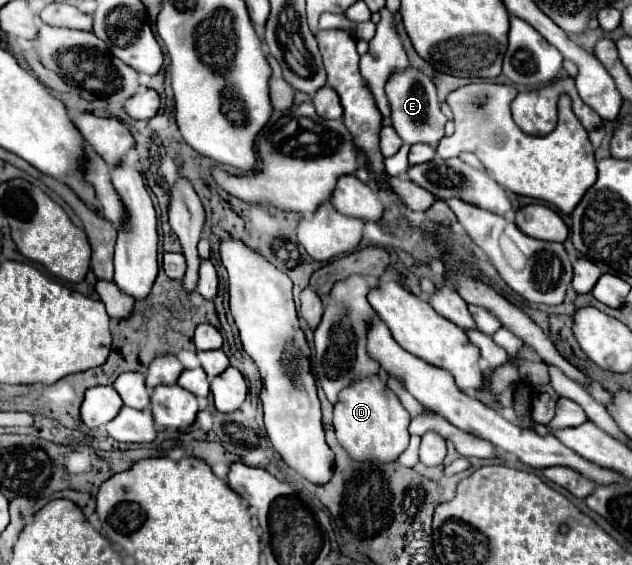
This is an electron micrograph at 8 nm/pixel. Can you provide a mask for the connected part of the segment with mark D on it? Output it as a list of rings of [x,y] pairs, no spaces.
[[[378,375],[342,389],[338,403],[334,405],[334,429],[338,443],[354,461],[396,461],[408,447],[408,425],[410,413],[402,407],[400,399],[386,389]]]

